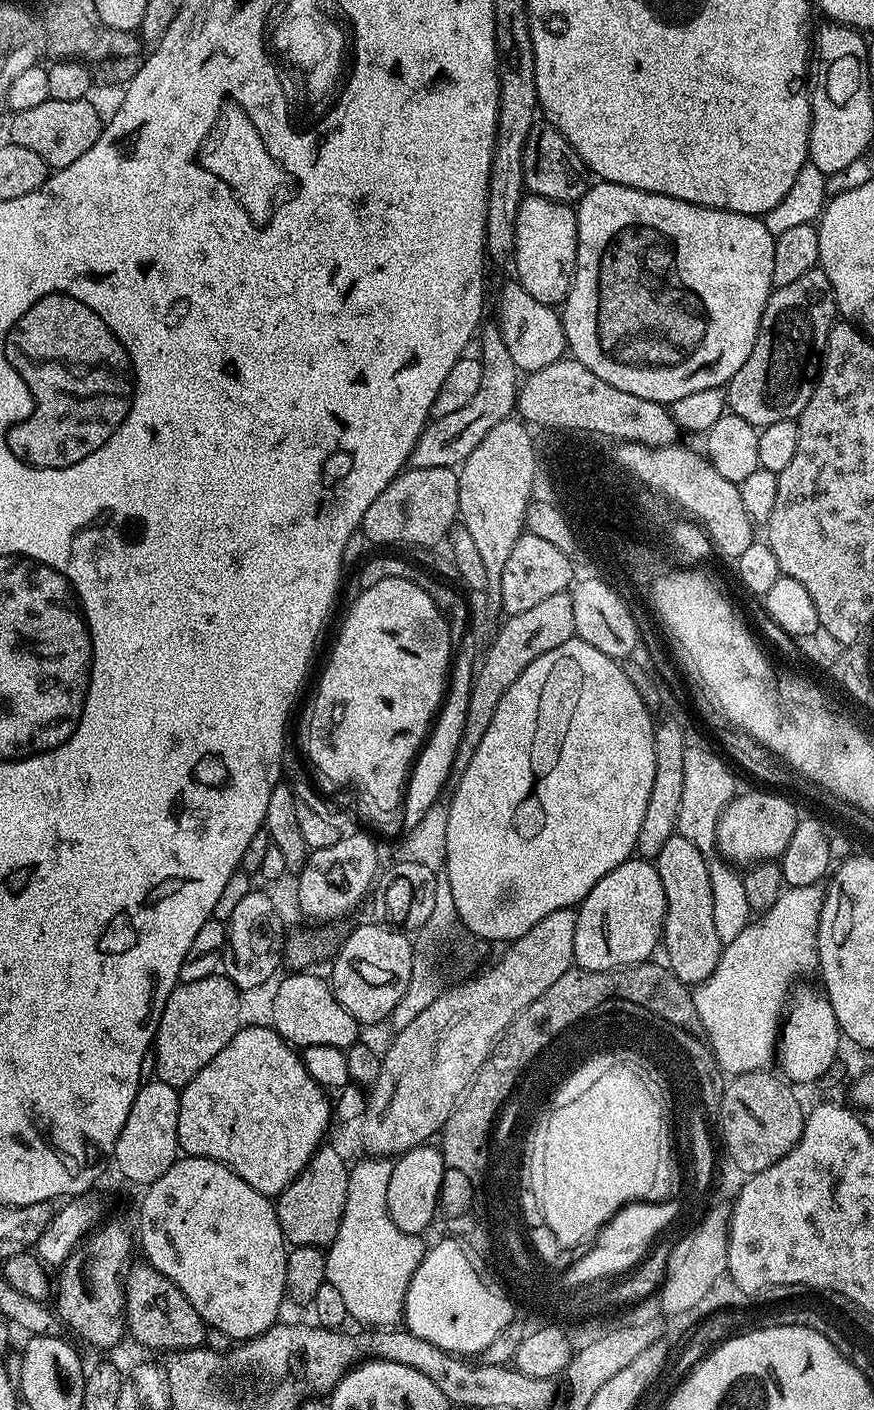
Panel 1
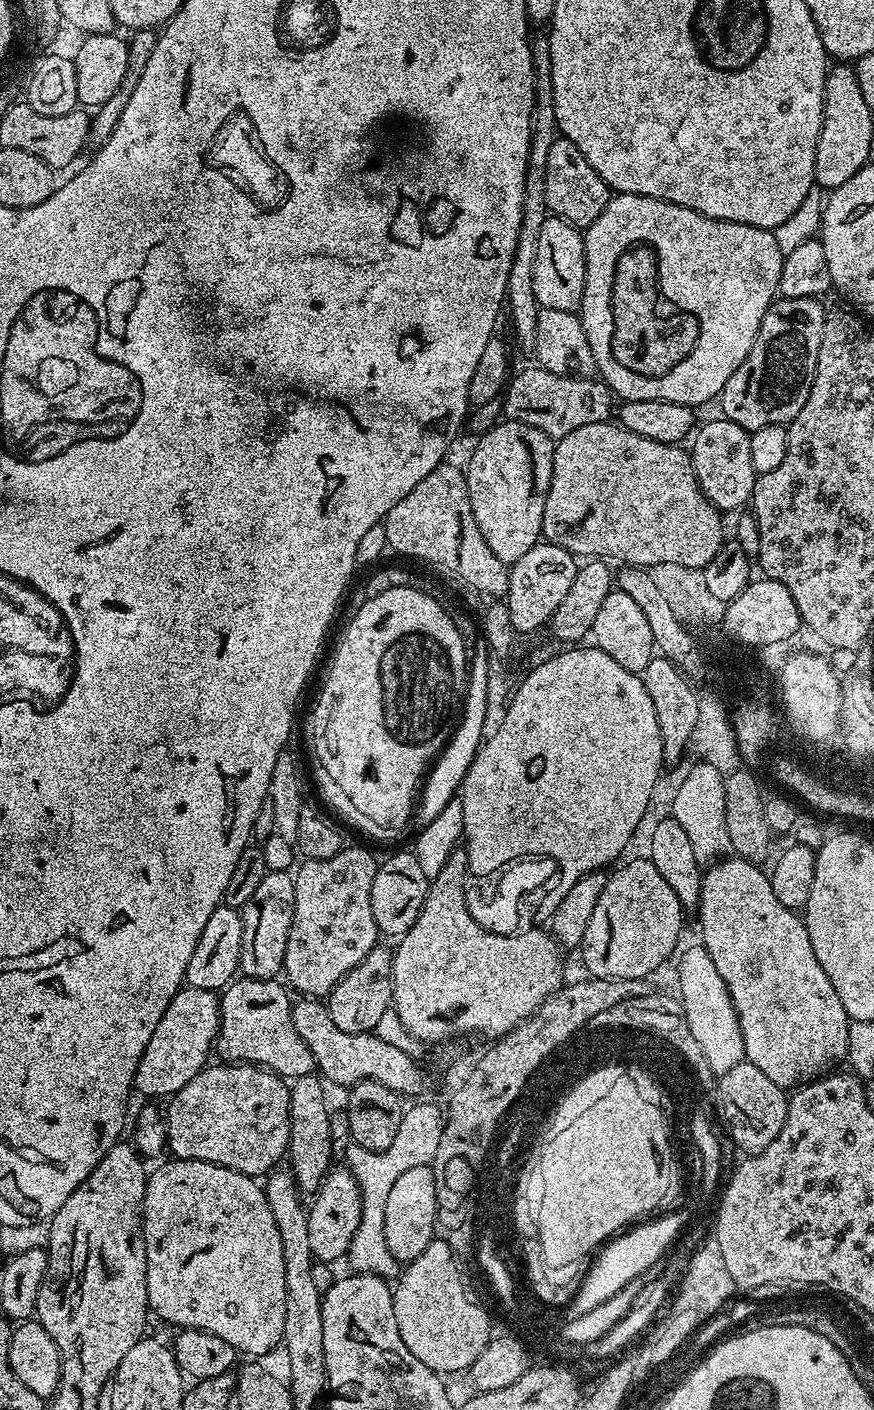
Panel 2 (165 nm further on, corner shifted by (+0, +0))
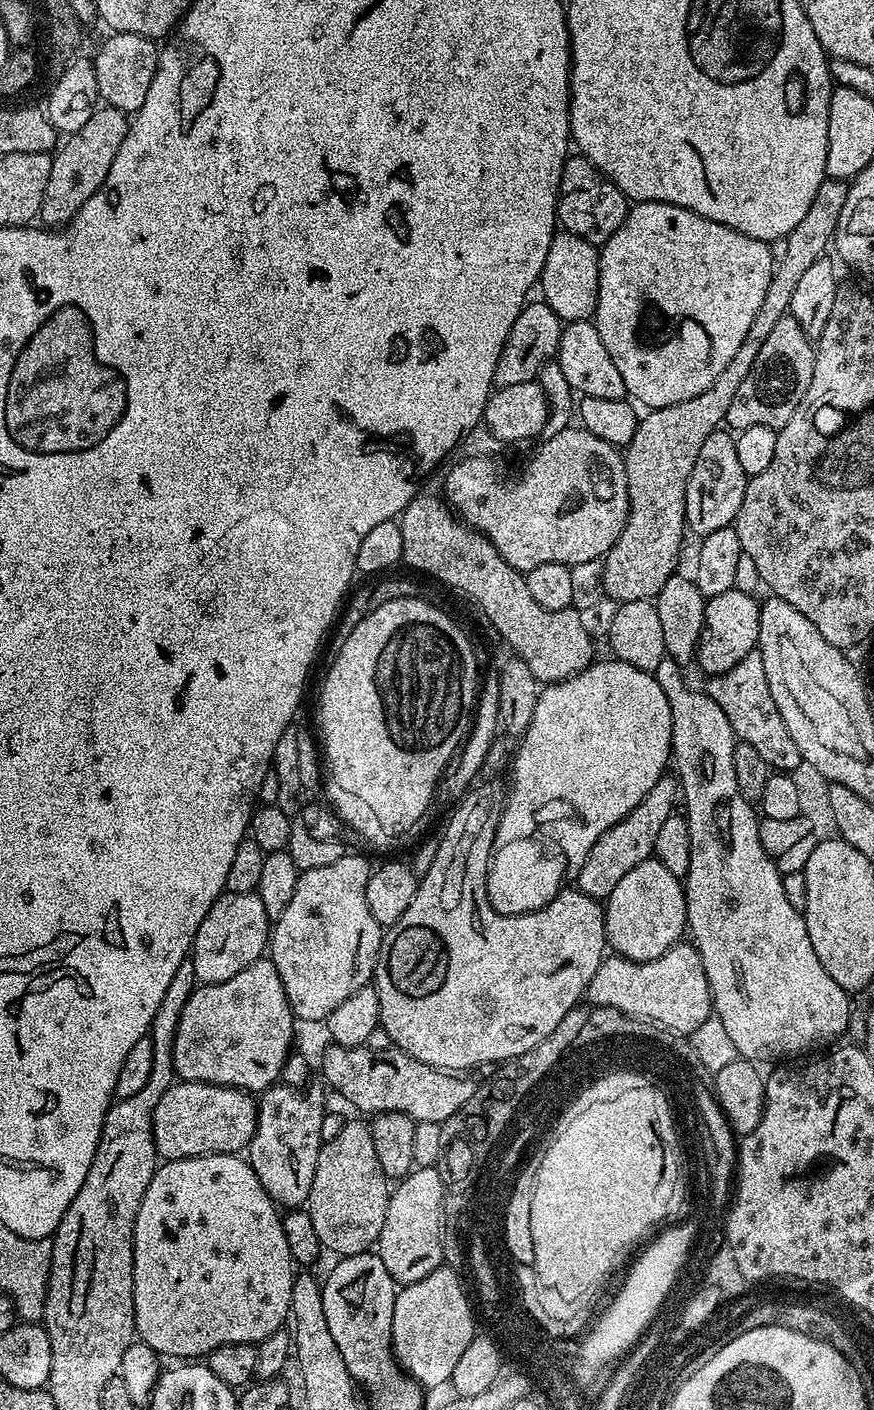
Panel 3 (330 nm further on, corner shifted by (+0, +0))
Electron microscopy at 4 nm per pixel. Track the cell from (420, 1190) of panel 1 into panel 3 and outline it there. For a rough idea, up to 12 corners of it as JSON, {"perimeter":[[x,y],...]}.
{"perimeter":[[413,1167],[391,1189],[374,1251],[397,1285],[445,1263],[442,1178]]}

